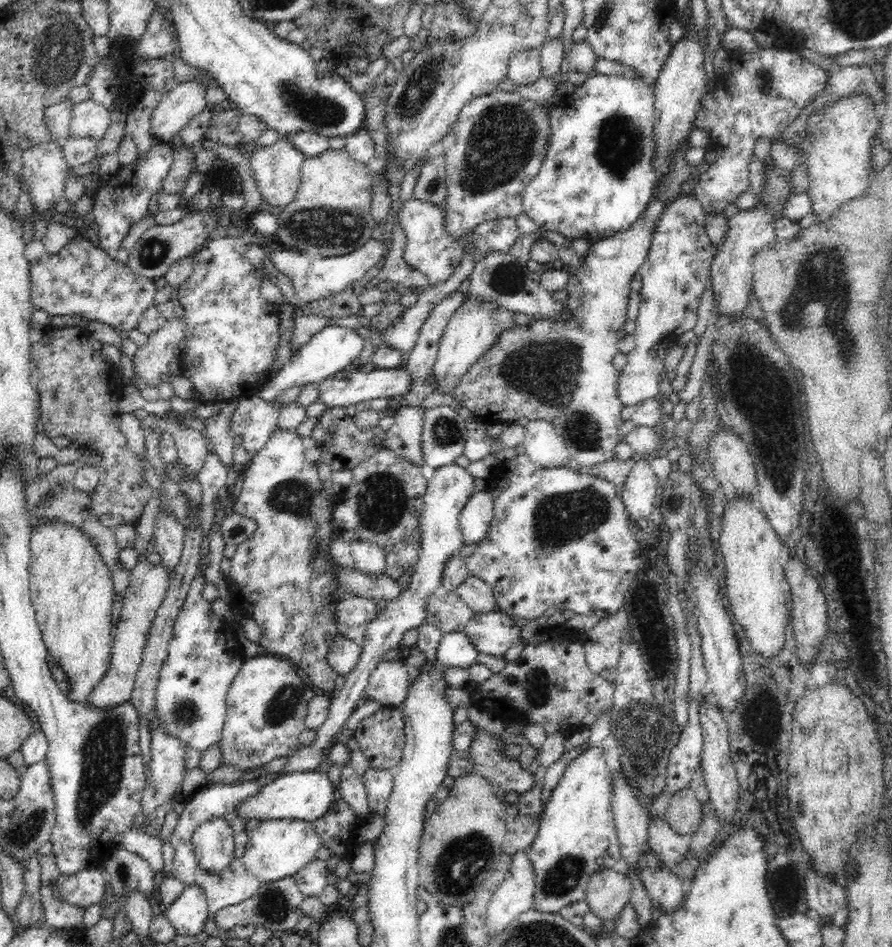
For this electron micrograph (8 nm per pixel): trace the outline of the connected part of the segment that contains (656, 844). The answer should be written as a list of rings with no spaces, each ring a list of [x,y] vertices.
[[[651,818],[648,822],[648,844],[650,851],[671,868],[682,864],[689,846],[684,844],[682,835],[665,823],[666,818]]]

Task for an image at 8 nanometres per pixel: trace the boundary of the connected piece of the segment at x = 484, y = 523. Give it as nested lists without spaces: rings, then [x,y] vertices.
[[[488,488],[476,490],[468,497],[459,517],[464,544],[478,546],[484,542],[492,522],[493,506],[494,497]]]

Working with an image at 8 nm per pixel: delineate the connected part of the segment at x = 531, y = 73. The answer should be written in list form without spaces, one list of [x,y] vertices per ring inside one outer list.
[[[531,49],[512,56],[508,66],[508,80],[516,86],[534,84],[542,77],[540,50]]]

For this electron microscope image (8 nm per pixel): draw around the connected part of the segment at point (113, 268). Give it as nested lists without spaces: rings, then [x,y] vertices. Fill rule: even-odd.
[[[78,234],[74,236],[58,254],[46,254],[30,264],[30,300],[32,306],[39,310],[43,308],[49,316],[64,316],[65,314],[80,314],[88,321],[98,321],[114,328],[116,331],[127,331],[136,329],[138,320],[146,309],[154,304],[157,291],[156,283],[152,279],[138,276],[132,269],[115,257],[115,253],[108,252],[100,246],[94,246],[92,241]]]

